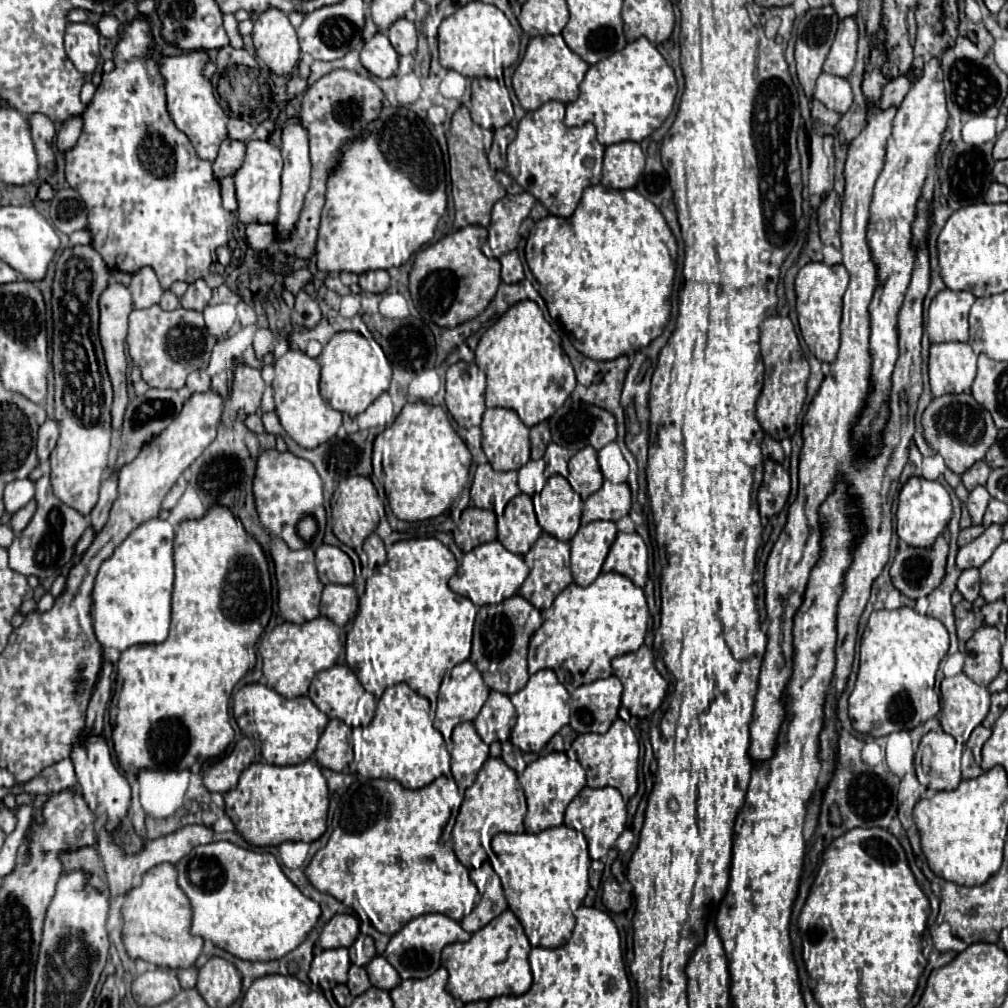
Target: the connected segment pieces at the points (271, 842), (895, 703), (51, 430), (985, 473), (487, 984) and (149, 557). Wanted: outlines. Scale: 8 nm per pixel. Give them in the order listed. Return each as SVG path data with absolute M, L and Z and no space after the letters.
M306 760L296 766L272 766L254 762L242 774L240 782L234 790L224 794L226 814L234 822L236 830L242 838L252 846L278 846L282 842L314 842L326 832L326 816L328 816L328 786L322 776L320 766L312 760Z
M914 608L874 610L860 642L860 670L856 688L848 698L852 728L872 736L886 736L896 730L912 730L926 722L928 716L938 714L938 698L934 696L934 676L948 654L948 630L932 616L922 616Z
M46 420L46 422L40 426L38 440L36 440L36 454L38 454L38 460L40 460L40 462L48 460L50 452L52 452L54 446L56 446L56 440L58 440L58 424L56 424L54 420Z
M980 460L970 470L966 470L962 474L962 484L966 486L968 492L972 492L976 486L984 486L986 480L988 480L988 476L990 476L990 468L986 466L984 460Z
M506 910L488 926L474 932L468 942L448 944L442 950L442 964L448 970L448 992L462 1002L492 1000L496 996L520 996L532 984L528 952L532 950L522 924Z
M152 518L138 526L100 566L92 590L92 618L98 642L120 652L134 644L158 644L168 636L170 596L174 582L174 526Z

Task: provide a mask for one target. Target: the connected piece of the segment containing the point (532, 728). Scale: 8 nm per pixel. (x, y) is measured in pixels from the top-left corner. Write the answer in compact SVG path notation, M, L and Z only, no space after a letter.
M540 670L530 676L528 684L510 696L514 708L516 708L516 726L512 728L510 740L516 748L522 752L540 752L548 740L562 728L569 724L570 720L570 694L568 690L558 682L556 674L552 670Z

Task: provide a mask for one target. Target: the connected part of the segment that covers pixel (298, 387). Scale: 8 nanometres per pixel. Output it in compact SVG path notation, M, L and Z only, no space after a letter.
M288 350L280 360L274 362L274 402L276 414L280 418L282 428L286 434L302 448L316 448L336 436L338 428L342 426L342 414L334 410L318 392L320 382L320 366L314 358L306 356L300 350Z

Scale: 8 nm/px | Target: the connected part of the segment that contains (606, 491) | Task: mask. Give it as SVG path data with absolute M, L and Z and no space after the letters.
M604 480L602 488L598 492L594 492L584 502L582 524L590 524L594 520L618 522L628 512L630 512L630 488L628 488L628 484L612 484L608 480Z

